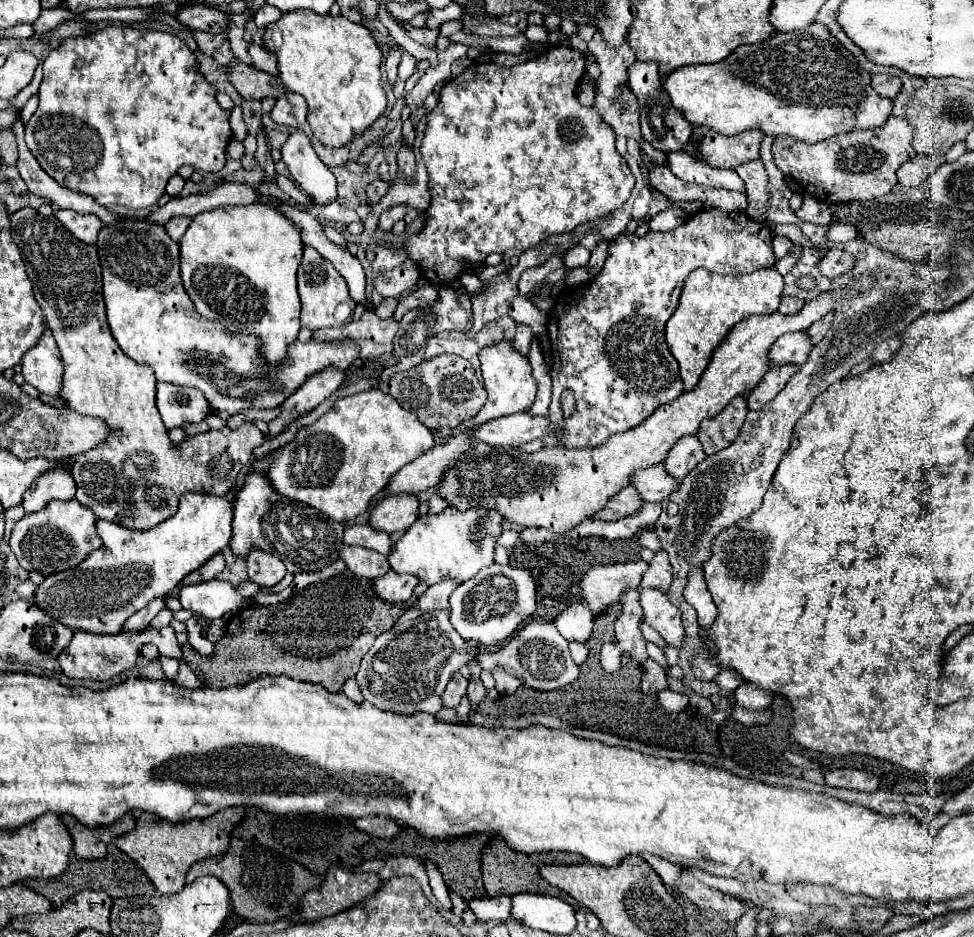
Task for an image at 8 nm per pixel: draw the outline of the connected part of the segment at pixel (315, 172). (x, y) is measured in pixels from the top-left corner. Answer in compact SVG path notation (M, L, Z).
M303 132L291 134L283 144L281 154L291 178L309 194L313 206L325 206L337 200L337 180L333 172L319 160Z

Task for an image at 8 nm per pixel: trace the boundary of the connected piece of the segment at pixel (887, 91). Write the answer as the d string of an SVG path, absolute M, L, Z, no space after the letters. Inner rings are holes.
M875 74L871 76L871 86L877 94L885 98L895 98L897 92L901 90L901 78L897 76L885 76L885 74Z

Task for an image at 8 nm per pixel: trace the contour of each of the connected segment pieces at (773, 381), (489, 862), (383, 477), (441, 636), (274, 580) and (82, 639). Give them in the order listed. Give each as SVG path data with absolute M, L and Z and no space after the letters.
M783 364L783 366L773 366L763 380L753 388L753 392L747 396L749 410L759 410L763 408L769 400L773 400L789 382L789 378L797 372L799 368L793 364Z
M483 848L483 858L481 858L481 872L483 872L483 886L487 896L497 896L497 894L521 894L521 892L529 892L529 894L553 894L559 896L563 900L567 900L569 904L573 904L575 910L579 910L581 906L569 898L565 892L561 892L559 888L547 884L541 876L539 876L539 864L535 864L535 856L529 854L519 854L513 852L511 848Z
M367 390L337 400L317 422L301 428L293 442L273 456L259 458L251 470L265 472L287 498L305 502L345 524L367 512L373 496L383 492L403 466L433 446L433 432L413 412L403 410L389 394Z
M443 610L425 612L413 622L395 624L375 640L361 660L357 682L365 700L377 708L397 710L403 714L417 710L437 714L441 710L439 696L443 688L451 676L471 659L471 652L463 648L461 636L451 626L449 614Z
M251 548L251 552L245 556L245 564L249 578L261 586L279 584L287 572L285 564L277 556L261 548Z
M165 626L161 630L145 630L145 632L119 632L115 636L95 636L89 632L73 632L73 638L69 646L57 656L61 670L69 678L89 678L89 680L109 680L129 668L135 666L135 660L143 648L143 644L155 644L161 650L161 656L173 656L181 660L181 646L177 644L175 632L171 626Z

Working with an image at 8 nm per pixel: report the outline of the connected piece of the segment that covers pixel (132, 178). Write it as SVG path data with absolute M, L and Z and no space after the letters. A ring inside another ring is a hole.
M109 26L105 30L97 30L87 36L79 38L65 38L57 50L51 50L49 56L43 62L43 82L39 88L39 106L29 118L25 126L25 142L29 150L33 152L39 166L57 182L63 184L69 190L75 190L79 194L91 196L97 204L105 208L131 208L131 210L143 210L157 204L157 200L165 194L167 180L179 170L179 166L189 164L203 172L219 172L225 166L225 146L231 140L231 128L229 128L229 112L221 110L215 100L215 88L195 70L195 54L187 48L185 40L167 34L167 32L143 32L131 26L119 28Z

